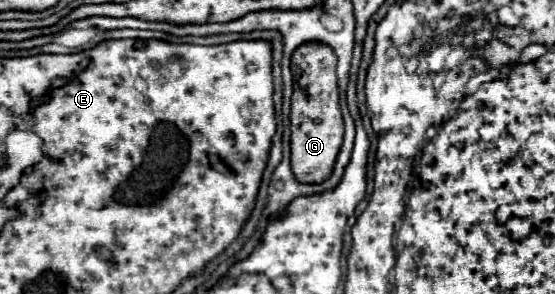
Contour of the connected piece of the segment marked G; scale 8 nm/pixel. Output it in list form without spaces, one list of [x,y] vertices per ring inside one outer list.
[[[302,44],[292,52],[292,108],[290,108],[290,146],[292,146],[292,170],[300,182],[318,184],[324,182],[334,168],[338,156],[344,120],[338,104],[338,78],[336,56],[328,44]]]

